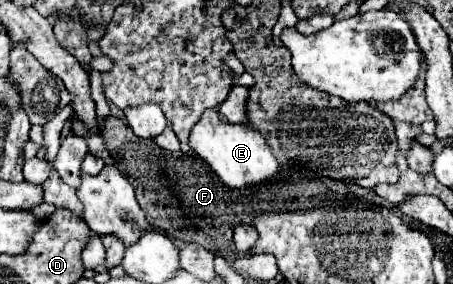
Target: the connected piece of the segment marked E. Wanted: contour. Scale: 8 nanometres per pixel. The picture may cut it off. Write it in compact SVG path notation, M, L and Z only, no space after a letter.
M208 109L202 113L198 123L190 133L190 147L196 151L228 187L248 187L264 179L270 179L278 171L278 161L272 155L266 139L248 125L232 125L224 117L220 119L218 109Z

